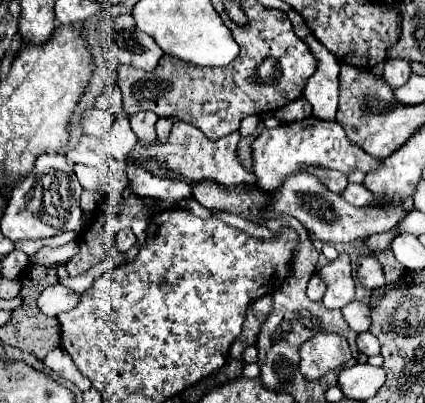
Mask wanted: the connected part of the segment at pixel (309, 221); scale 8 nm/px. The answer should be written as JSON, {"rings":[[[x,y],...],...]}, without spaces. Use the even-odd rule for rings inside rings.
{"rings":[[[299,173],[289,177],[279,191],[273,193],[273,205],[271,211],[255,219],[253,223],[261,223],[263,219],[269,217],[279,217],[279,215],[293,215],[295,219],[301,221],[301,225],[317,235],[319,241],[323,243],[349,243],[355,239],[365,239],[375,233],[389,231],[395,227],[403,217],[405,217],[405,207],[403,205],[389,205],[389,207],[353,207],[349,205],[339,193],[329,191],[317,177],[309,173]]]}

